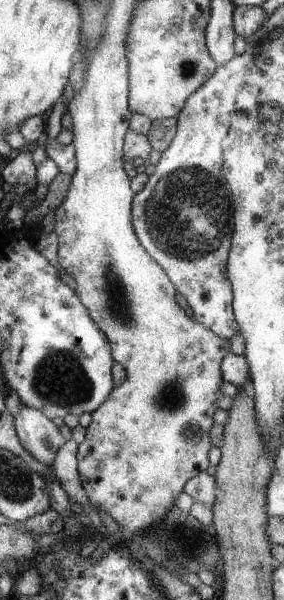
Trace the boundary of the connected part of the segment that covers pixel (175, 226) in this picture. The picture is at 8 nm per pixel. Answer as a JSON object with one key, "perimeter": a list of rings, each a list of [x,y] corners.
{"perimeter":[[[263,40],[248,44],[242,55],[236,55],[226,64],[218,65],[211,78],[188,97],[186,106],[176,117],[176,134],[170,146],[161,153],[160,160],[155,164],[154,173],[148,177],[144,188],[136,193],[132,213],[135,233],[148,254],[151,254],[151,257],[167,271],[168,278],[171,278],[180,294],[186,298],[187,305],[198,321],[226,340],[230,340],[239,330],[233,315],[232,282],[228,280],[227,269],[235,225],[232,192],[228,190],[222,172],[222,142],[231,126],[236,99],[247,84],[246,78],[253,68],[259,44]]]}

